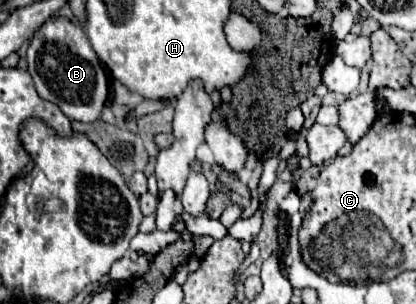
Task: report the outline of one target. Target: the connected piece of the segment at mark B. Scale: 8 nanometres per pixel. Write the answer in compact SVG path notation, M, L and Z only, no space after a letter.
M51 16L33 34L27 48L27 72L41 98L55 102L71 120L93 122L101 116L109 86L105 70L93 52L83 24L63 16Z

